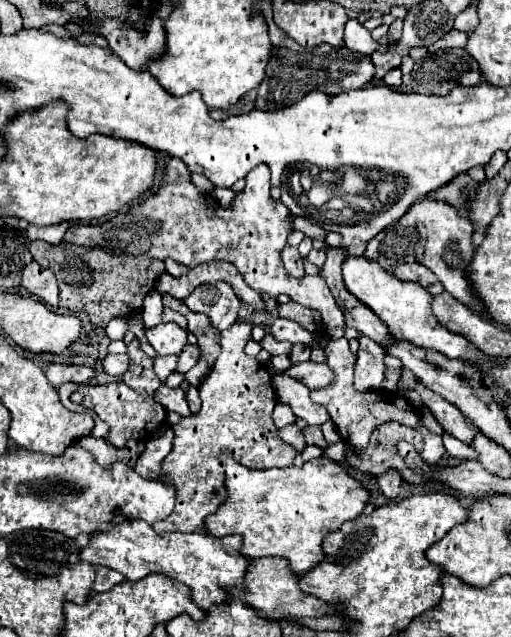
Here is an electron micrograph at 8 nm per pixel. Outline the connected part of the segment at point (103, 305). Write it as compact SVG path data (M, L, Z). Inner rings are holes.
M36 240L30 244L34 260L50 268L58 276L60 306L70 312L86 312L94 328L106 328L112 318L126 318L130 310L140 310L144 296L154 288L156 280L164 274L164 262L148 256L114 256L100 248L78 246L62 242L58 246Z

